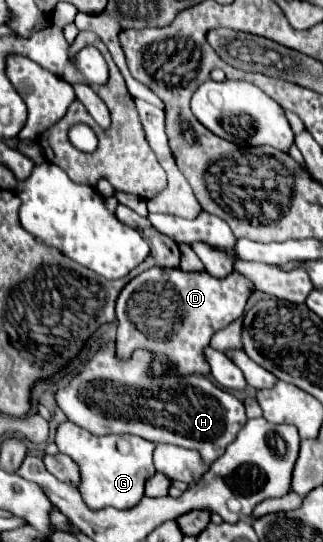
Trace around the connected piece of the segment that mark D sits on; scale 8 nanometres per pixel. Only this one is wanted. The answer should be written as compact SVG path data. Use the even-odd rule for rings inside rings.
M149 268L135 276L119 294L117 314L117 356L129 358L133 350L147 348L155 352L155 372L171 374L209 374L209 364L203 356L203 348L209 346L211 336L237 320L249 296L255 292L255 284L239 272L231 272L225 278L209 276L209 272L183 272L179 268Z

